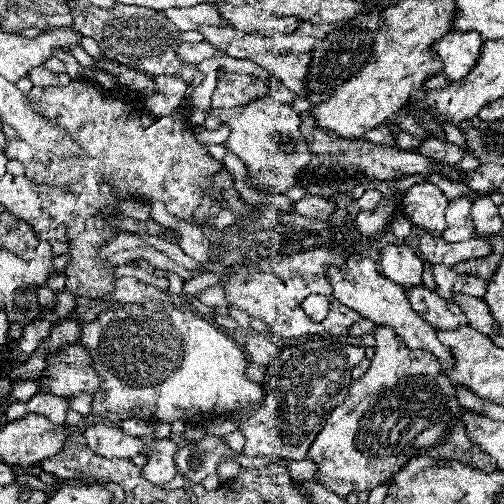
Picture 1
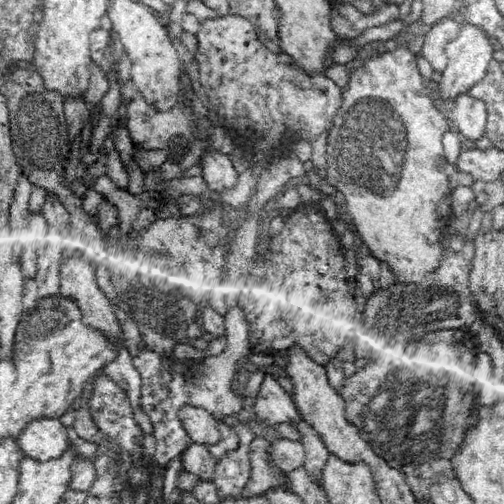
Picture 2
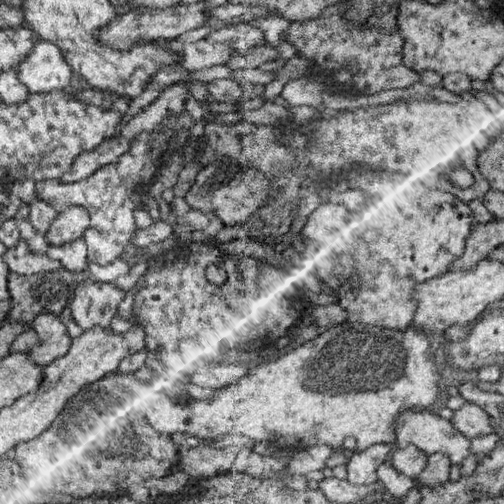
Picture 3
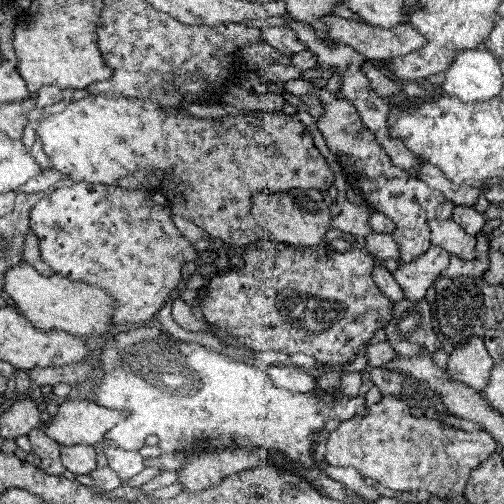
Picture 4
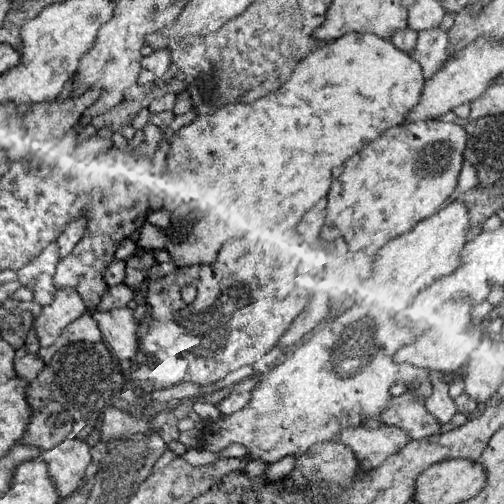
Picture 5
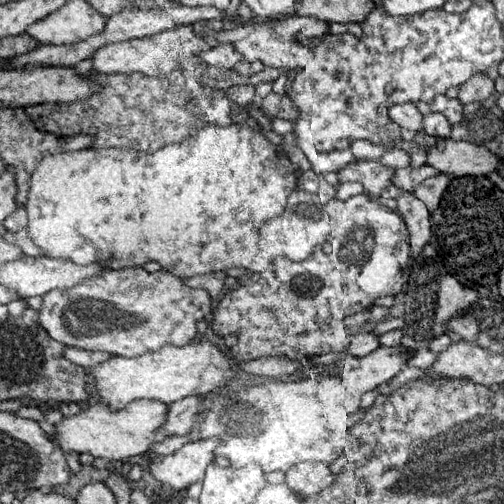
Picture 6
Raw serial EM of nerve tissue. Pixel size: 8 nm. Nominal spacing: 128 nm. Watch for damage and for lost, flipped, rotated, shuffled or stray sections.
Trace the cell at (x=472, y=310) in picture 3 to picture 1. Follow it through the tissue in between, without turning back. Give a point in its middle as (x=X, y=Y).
(x=0, y=279)

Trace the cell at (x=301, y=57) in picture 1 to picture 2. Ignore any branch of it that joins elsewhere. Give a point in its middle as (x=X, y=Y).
(x=78, y=280)

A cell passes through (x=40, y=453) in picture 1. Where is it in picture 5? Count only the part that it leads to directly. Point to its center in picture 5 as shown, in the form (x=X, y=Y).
(x=445, y=347)

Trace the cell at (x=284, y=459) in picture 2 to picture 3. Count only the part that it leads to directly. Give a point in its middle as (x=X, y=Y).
(x=55, y=341)

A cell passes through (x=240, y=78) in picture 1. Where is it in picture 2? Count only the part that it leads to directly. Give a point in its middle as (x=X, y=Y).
(x=107, y=217)

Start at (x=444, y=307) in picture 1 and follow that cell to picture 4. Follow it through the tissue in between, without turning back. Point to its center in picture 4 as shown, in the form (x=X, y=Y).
(x=500, y=345)

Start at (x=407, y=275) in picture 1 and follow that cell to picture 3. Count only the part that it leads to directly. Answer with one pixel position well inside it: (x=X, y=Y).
(x=95, y=304)

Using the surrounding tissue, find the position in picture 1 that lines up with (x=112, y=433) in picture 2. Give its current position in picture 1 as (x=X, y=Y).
(x=456, y=125)

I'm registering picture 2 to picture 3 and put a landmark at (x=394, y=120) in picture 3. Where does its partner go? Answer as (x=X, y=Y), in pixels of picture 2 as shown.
(x=141, y=107)

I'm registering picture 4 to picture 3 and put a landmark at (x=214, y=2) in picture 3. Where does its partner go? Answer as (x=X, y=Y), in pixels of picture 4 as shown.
(x=295, y=6)

